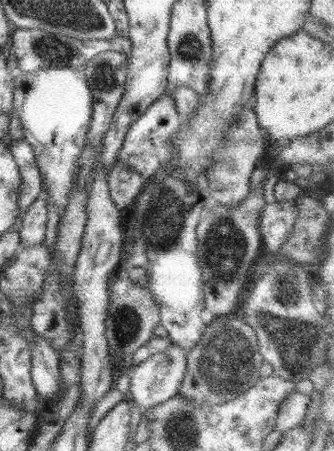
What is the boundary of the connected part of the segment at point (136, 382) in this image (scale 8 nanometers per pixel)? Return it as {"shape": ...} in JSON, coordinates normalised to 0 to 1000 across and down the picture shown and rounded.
{"shape":[[[512,763],[497,776],[449,787],[419,809],[401,809],[383,825],[389,831],[386,869],[380,887],[389,885],[431,907],[473,900],[518,878],[536,874],[542,851],[557,838],[560,825],[560,778],[542,767]]]}

